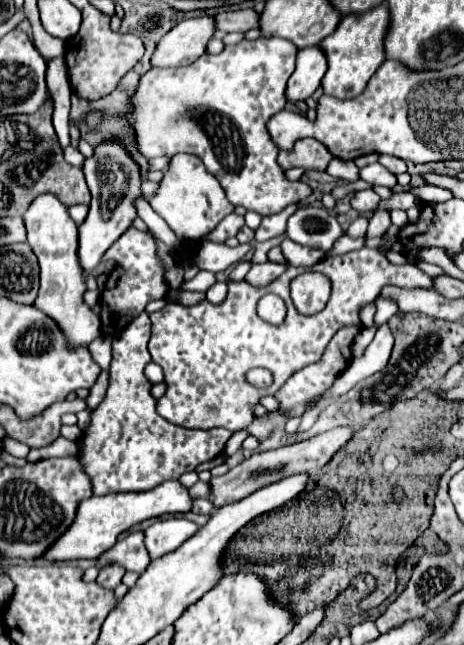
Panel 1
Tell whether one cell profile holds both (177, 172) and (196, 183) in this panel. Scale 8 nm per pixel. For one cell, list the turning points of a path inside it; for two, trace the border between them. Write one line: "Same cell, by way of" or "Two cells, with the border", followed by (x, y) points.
Same cell, by way of (187, 178)

